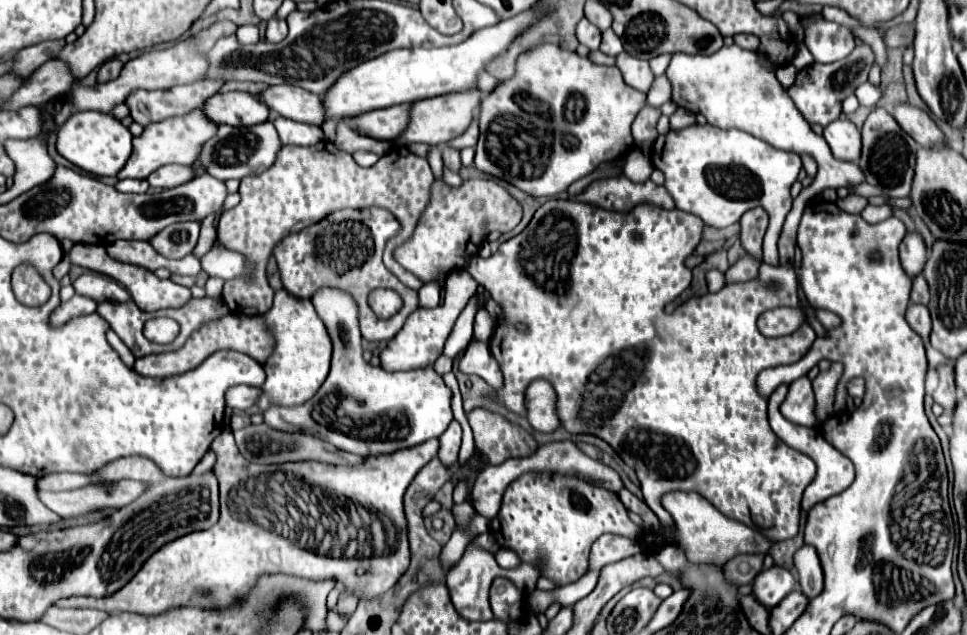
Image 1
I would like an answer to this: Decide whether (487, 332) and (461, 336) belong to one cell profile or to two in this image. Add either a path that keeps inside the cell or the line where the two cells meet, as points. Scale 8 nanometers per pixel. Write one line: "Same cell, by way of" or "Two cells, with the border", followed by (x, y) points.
Two cells, with the border (472, 340), (474, 320), (478, 309)

